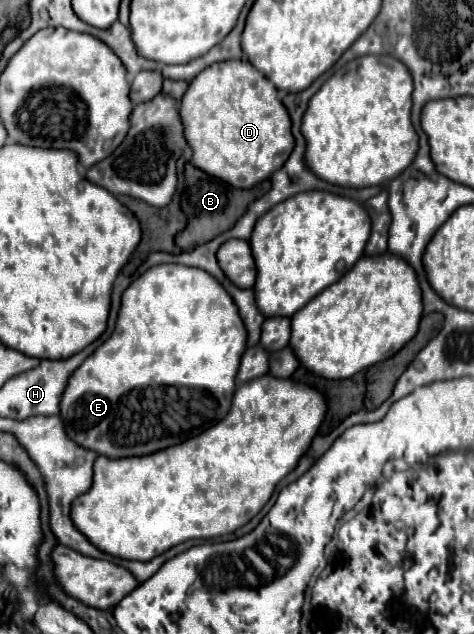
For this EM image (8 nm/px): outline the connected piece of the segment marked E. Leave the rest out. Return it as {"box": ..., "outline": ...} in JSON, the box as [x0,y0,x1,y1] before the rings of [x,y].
{"box":[60,265,246,459],"outline":[[[156,265],[150,267],[144,275],[140,275],[136,281],[130,283],[130,287],[122,293],[122,307],[118,311],[116,329],[68,379],[66,389],[60,397],[60,417],[64,423],[66,435],[80,447],[90,449],[98,455],[110,457],[110,459],[122,459],[122,457],[138,457],[138,455],[150,455],[162,449],[168,449],[172,445],[178,445],[190,437],[196,437],[198,433],[204,433],[206,429],[220,423],[220,419],[226,417],[232,393],[236,389],[236,369],[240,365],[240,357],[246,345],[246,329],[242,325],[242,319],[238,315],[238,309],[230,295],[224,291],[224,287],[202,269],[192,269],[184,265]]]}

